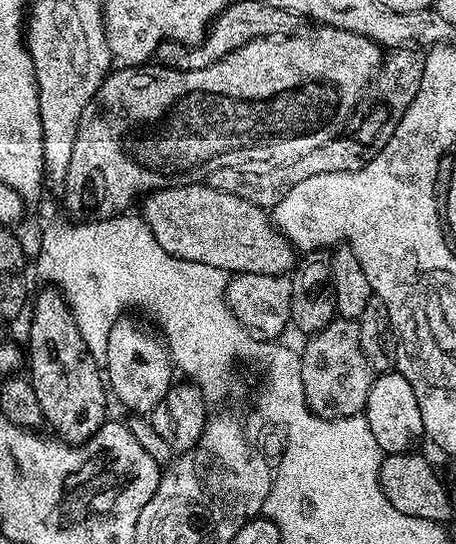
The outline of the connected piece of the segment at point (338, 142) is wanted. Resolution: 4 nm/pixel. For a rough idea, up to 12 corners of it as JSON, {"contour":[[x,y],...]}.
{"contour":[[326,140],[294,164],[259,174],[218,168],[206,184],[250,204],[277,206],[302,180],[358,172],[373,147]]}

